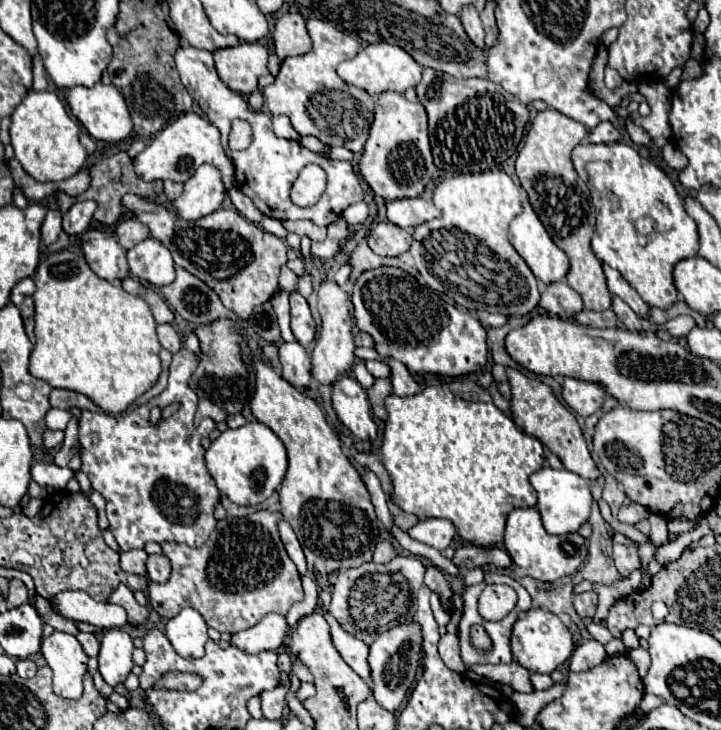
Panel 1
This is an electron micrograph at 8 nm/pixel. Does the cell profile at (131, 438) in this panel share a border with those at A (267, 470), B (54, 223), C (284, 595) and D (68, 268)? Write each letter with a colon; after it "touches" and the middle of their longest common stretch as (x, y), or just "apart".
A: touches (210, 474)
B: apart
C: touches (189, 545)
D: touches (113, 413)

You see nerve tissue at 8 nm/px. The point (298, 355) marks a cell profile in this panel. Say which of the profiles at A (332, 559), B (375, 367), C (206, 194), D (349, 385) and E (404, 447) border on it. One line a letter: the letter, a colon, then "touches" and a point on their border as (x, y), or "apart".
A: touches (290, 382)
B: apart
C: apart
D: apart
E: apart

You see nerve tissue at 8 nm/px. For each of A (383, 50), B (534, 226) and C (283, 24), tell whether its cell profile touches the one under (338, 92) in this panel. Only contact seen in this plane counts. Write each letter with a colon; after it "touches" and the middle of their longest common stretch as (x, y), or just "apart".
A: touches (346, 81)
B: apart
C: touches (308, 50)

